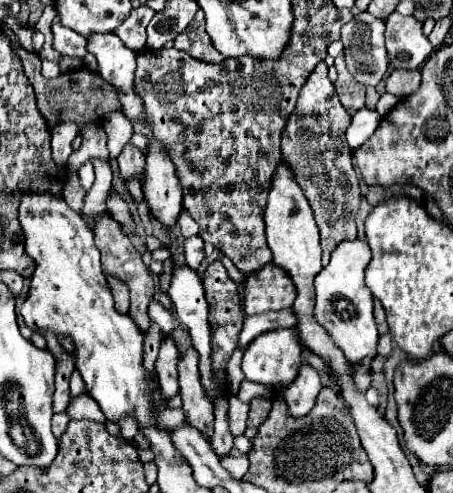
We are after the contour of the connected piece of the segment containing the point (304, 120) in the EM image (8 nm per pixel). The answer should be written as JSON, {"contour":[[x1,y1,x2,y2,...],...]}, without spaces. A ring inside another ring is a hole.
{"contour":[[321,61,301,87,297,107,289,115,287,127,283,129,281,151,287,157,289,167,299,181,305,197,311,203,315,221,321,233,323,263,329,263,331,251,347,239,355,239,355,213,361,203,357,175,351,163,351,149,345,141,345,131,351,123,351,115,341,105,333,83,327,77,327,65]]}

